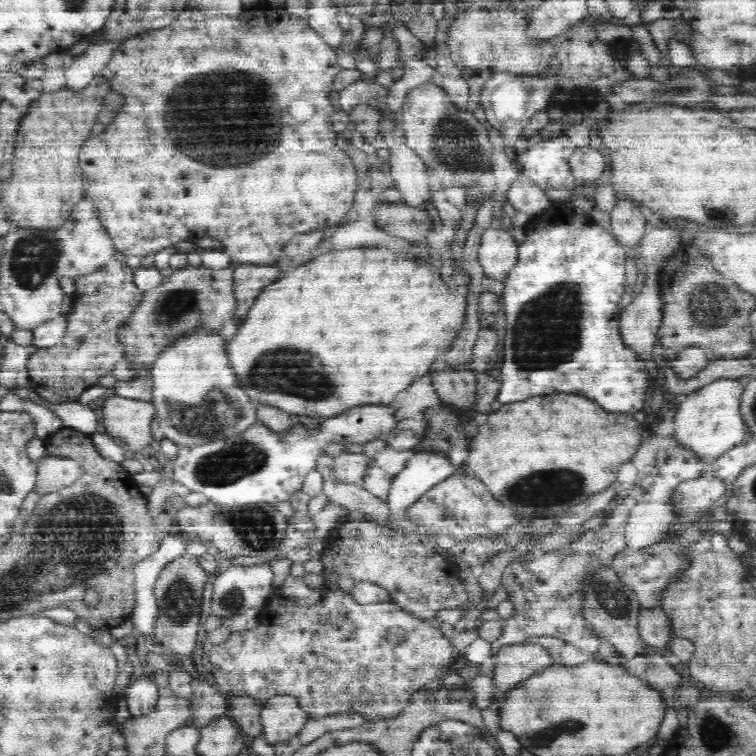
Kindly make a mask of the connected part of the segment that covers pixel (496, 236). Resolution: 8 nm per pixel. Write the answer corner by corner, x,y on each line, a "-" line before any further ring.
497,227
484,230
477,254
483,274
504,283
516,266
518,251
519,246
508,230

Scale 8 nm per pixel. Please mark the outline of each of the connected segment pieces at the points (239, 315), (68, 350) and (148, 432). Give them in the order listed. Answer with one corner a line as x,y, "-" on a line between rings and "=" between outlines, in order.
240,264
233,266
233,271
233,294
237,303
233,320
239,329
246,324
248,312
262,294
262,290
277,281
279,276
275,264
=
114,257
100,270
85,277
75,278
77,292
72,295
73,309
66,315
66,331
62,340
55,346
40,348
36,354
28,358
26,364
31,391
42,401
46,401
46,406
78,401
84,390
98,384
102,376
112,374
118,362
126,358
126,344
119,336
145,301
145,292
134,282
134,275
133,266
=
110,392
102,400
102,414
104,416
104,428
106,432
113,437
118,437
126,446
134,452
132,459
124,458
122,465
128,469
142,470
142,460
144,454
142,452
150,452
150,444
154,444
154,434
152,434
151,424
155,418
155,406
152,402
144,400
136,400
132,398
124,398

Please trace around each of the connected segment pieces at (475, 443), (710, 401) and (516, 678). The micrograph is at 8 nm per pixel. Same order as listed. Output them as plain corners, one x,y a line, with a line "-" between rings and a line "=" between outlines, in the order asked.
556,392
509,404
483,417
478,424
478,434
475,432
469,443
466,463
486,486
490,486
490,492
500,502
505,502
526,520
562,514
588,494
610,486
618,476
618,466
633,458
642,445
643,424
634,420
632,413
606,412
598,402
580,394
=
740,377
718,379
688,395
680,403
679,413
674,420
675,431
670,438
679,448
690,452
696,461
713,461
734,446
741,445
744,440
754,438
738,413
738,400
743,386
=
522,642
502,646
493,657
492,680
496,688
505,693
530,678
530,675
556,662
541,645

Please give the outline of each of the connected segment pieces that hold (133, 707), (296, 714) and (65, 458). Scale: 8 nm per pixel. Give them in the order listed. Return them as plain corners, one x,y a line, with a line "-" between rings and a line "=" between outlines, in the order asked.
138,674
127,683
124,700
129,714
134,716
148,714
154,710
159,697
159,689
152,675
=
294,697
269,698
259,711
259,736
272,746
280,745
298,735
309,719
309,714
298,708
=
45,451
38,456
36,482
31,491
31,495
37,497
73,485
85,473
85,467
77,458
66,454
50,456

